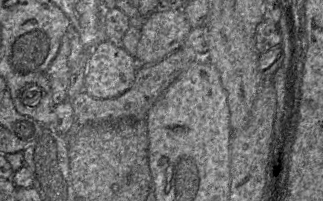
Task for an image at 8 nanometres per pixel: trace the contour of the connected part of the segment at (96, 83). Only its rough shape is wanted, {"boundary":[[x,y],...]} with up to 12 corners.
{"boundary":[[103,41],[90,52],[84,91],[118,97],[133,84],[137,59]]}

